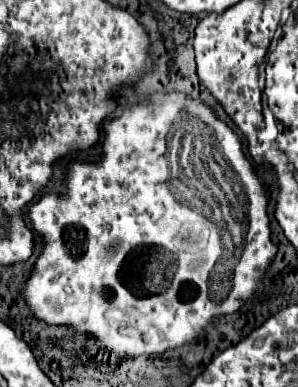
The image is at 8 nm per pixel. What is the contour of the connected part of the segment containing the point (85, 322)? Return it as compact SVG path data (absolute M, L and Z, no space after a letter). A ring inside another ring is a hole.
M179 91L155 93L153 97L149 97L149 103L157 103L155 111L149 111L149 105L147 107L135 105L135 107L127 107L121 117L109 121L105 125L103 159L99 163L71 163L65 179L65 193L63 195L57 191L47 193L41 197L39 205L33 205L29 209L29 219L35 225L35 229L43 235L45 247L41 257L35 263L29 283L21 287L21 295L25 303L29 305L29 309L37 319L51 325L67 325L81 333L93 335L105 349L109 349L113 355L121 359L137 357L137 355L159 355L167 349L181 347L183 343L199 337L213 315L235 313L255 293L257 283L261 281L265 269L269 267L271 259L277 253L277 247L273 245L271 231L269 231L267 193L263 191L263 181L257 177L251 163L243 155L241 139L237 137L237 133L233 133L223 121L219 121L207 105ZM123 287L139 287L139 297L125 297L129 293L121 293L125 291Z

